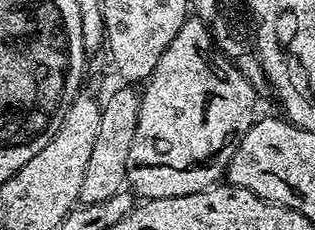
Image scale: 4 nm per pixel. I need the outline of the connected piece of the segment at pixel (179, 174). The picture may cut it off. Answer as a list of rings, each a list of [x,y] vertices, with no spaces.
[[[187,18],[180,33],[172,37],[172,45],[164,49],[164,57],[156,61],[154,72],[145,80],[138,100],[136,137],[132,137],[126,166],[129,190],[139,200],[184,197],[215,186],[225,176],[244,133],[248,133],[254,123],[256,90],[235,66],[235,60],[218,51],[217,46],[214,36],[199,19]]]

